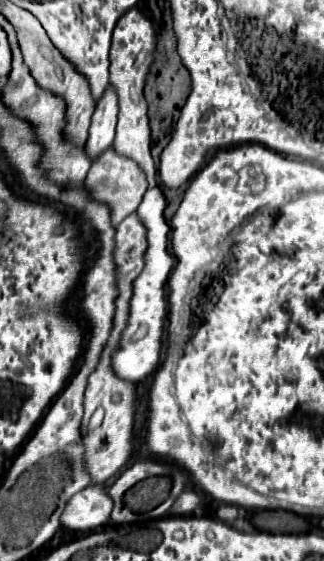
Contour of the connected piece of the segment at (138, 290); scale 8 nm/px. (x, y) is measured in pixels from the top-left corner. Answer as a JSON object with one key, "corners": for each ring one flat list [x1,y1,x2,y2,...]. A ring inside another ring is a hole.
{"corners":[[156,185,146,191,138,213,142,223,148,229,148,251,146,251,146,265,140,277,134,281,134,295,130,301,130,317,128,327,122,333,120,349,112,357,112,367,118,377,128,381,142,381,148,375,152,375,160,367,160,353,162,353,162,335,164,335,164,323,168,315,168,303,166,303,166,283,170,277,170,271,174,267,174,257,168,251,168,233,170,227,164,219,166,209,166,197,162,189]]}

